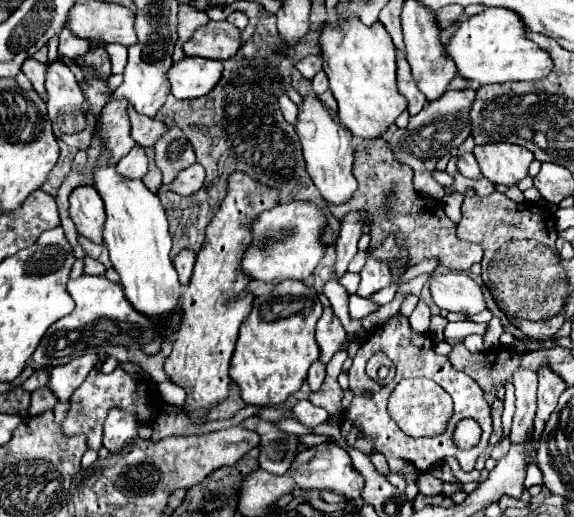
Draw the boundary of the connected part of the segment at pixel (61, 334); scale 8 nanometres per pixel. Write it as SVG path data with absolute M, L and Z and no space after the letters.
M82 275L78 279L70 279L68 281L68 293L74 299L76 307L68 317L62 317L60 321L56 321L56 325L52 325L52 329L48 329L48 333L44 335L44 341L40 341L40 345L36 347L36 353L32 355L32 367L34 369L52 369L56 365L62 363L62 355L64 357L80 357L84 353L108 353L118 361L132 361L138 363L144 373L146 379L154 385L156 393L160 395L160 399L168 405L174 407L182 407L186 401L186 393L180 387L174 387L172 383L168 383L166 375L164 375L164 359L170 355L172 349L172 339L178 323L180 323L180 313L174 313L172 321L170 321L170 329L166 329L166 343L164 349L158 355L144 355L140 351L140 347L144 343L148 343L156 331L158 325L154 325L154 321L150 321L148 317L144 317L142 313L138 313L124 297L124 291L120 285L108 281L104 275L92 277L92 275Z

